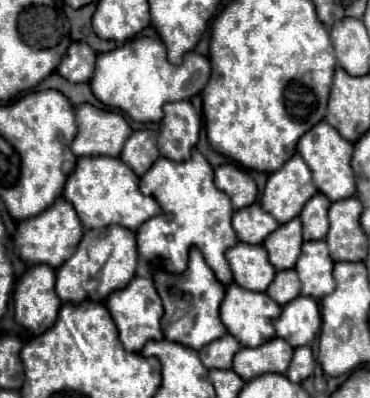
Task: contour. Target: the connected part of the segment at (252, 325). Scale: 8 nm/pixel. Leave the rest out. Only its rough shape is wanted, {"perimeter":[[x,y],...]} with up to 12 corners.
{"perimeter":[[228,285],[222,323],[240,345],[276,337],[282,307],[240,285]]}

